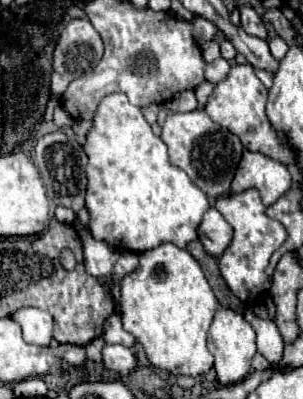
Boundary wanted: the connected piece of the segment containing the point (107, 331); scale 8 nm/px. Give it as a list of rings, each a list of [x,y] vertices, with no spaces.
[[[112,314],[106,320],[106,324],[104,324],[104,340],[108,344],[122,344],[122,346],[134,346],[136,344],[136,338],[122,328],[122,320],[120,320],[118,314]]]

